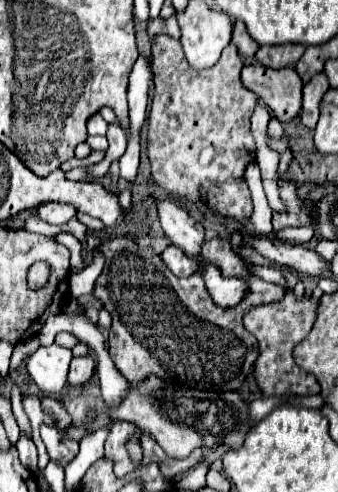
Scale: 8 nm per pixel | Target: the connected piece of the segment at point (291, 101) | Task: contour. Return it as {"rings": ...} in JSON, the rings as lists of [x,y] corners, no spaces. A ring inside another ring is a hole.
{"rings":[[[261,63],[243,67],[243,85],[251,89],[281,123],[291,121],[301,109],[301,77],[293,67],[269,69]]]}

